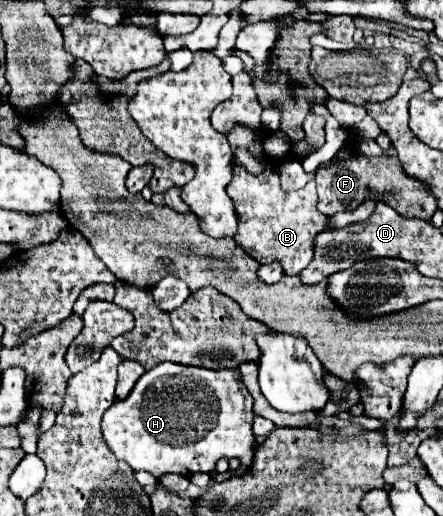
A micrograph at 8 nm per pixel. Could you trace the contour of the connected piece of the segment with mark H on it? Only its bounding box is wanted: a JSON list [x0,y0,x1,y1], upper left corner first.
[102,362,256,478]

